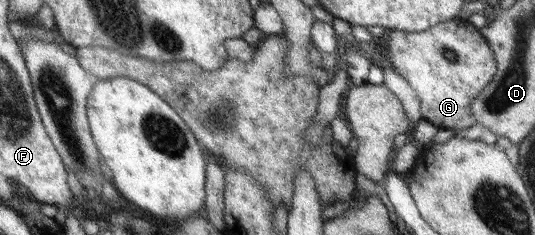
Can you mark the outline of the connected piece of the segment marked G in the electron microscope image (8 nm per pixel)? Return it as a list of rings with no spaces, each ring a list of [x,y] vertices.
[[[457,17],[424,31],[387,31],[386,64],[400,74],[420,102],[420,115],[439,128],[465,129],[476,123],[470,105],[494,78],[495,60],[472,24]]]

